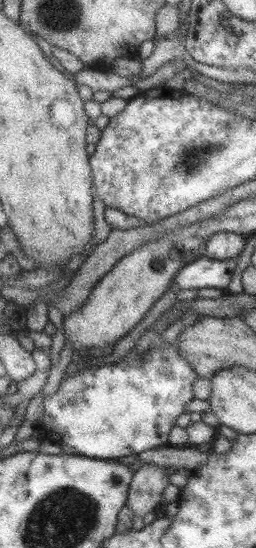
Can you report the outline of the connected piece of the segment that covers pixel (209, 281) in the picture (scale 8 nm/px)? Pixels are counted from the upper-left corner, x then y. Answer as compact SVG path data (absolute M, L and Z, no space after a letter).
M240 253L230 259L217 260L201 255L180 267L170 285L176 284L178 289L197 289L202 294L208 287L225 292L236 268L238 256Z

